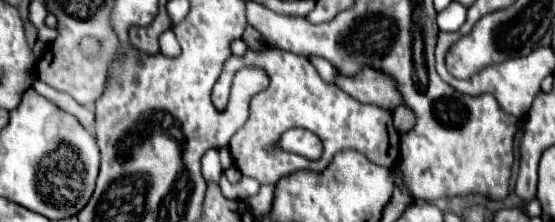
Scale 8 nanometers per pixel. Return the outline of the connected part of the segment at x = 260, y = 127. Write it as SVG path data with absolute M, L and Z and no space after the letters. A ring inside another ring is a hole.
M265 45L265 51L245 51L243 57L231 55L221 71L221 77L217 79L213 87L213 105L217 109L225 109L231 93L231 83L237 73L237 69L245 65L257 65L263 67L269 73L269 87L265 91L259 91L249 105L249 119L247 123L231 137L229 151L235 159L237 169L245 177L257 179L261 185L273 185L283 175L289 175L297 169L311 169L311 171L323 171L329 161L339 151L359 151L363 153L371 163L381 167L393 167L399 157L399 147L393 143L389 125L391 125L391 113L387 109L381 109L377 105L365 105L353 99L351 95L345 95L337 85L327 85L313 63L301 55L279 51L277 47ZM291 127L303 127L313 131L323 141L323 157L317 161L305 159L295 153L287 153L281 149L269 151L267 147L273 147L283 131Z

